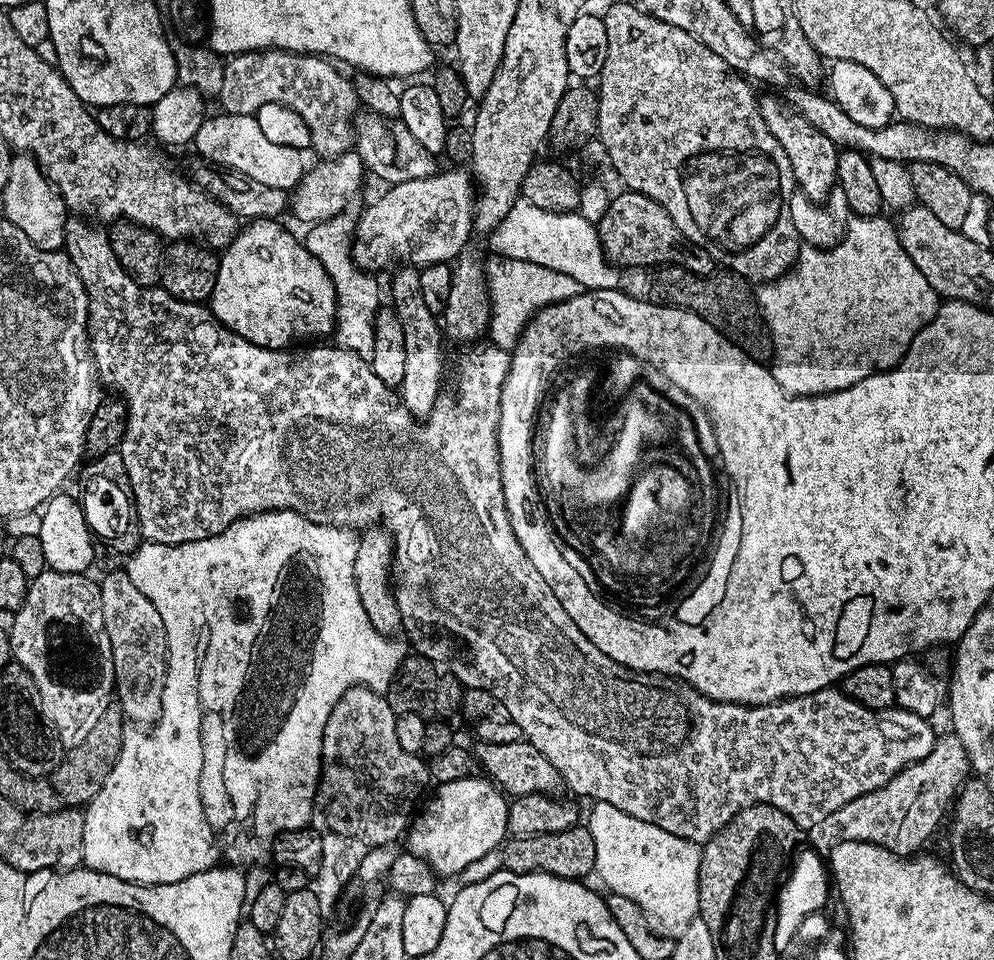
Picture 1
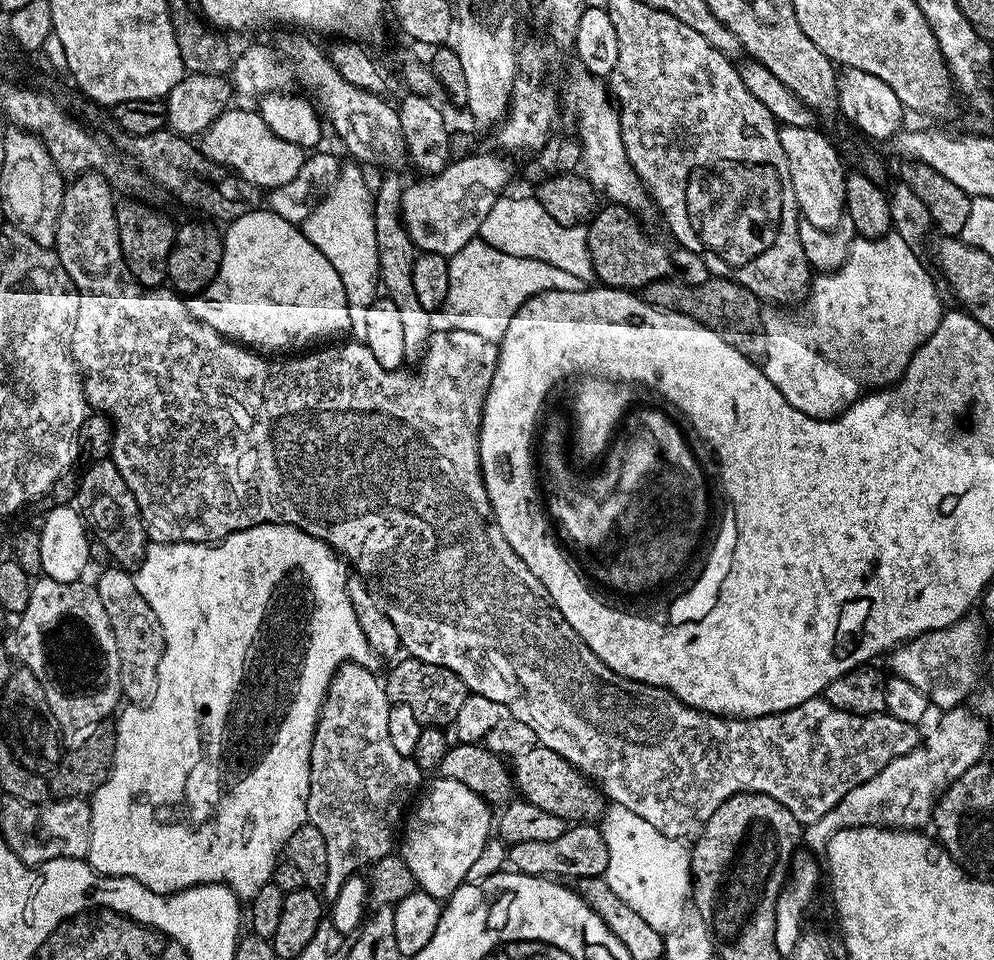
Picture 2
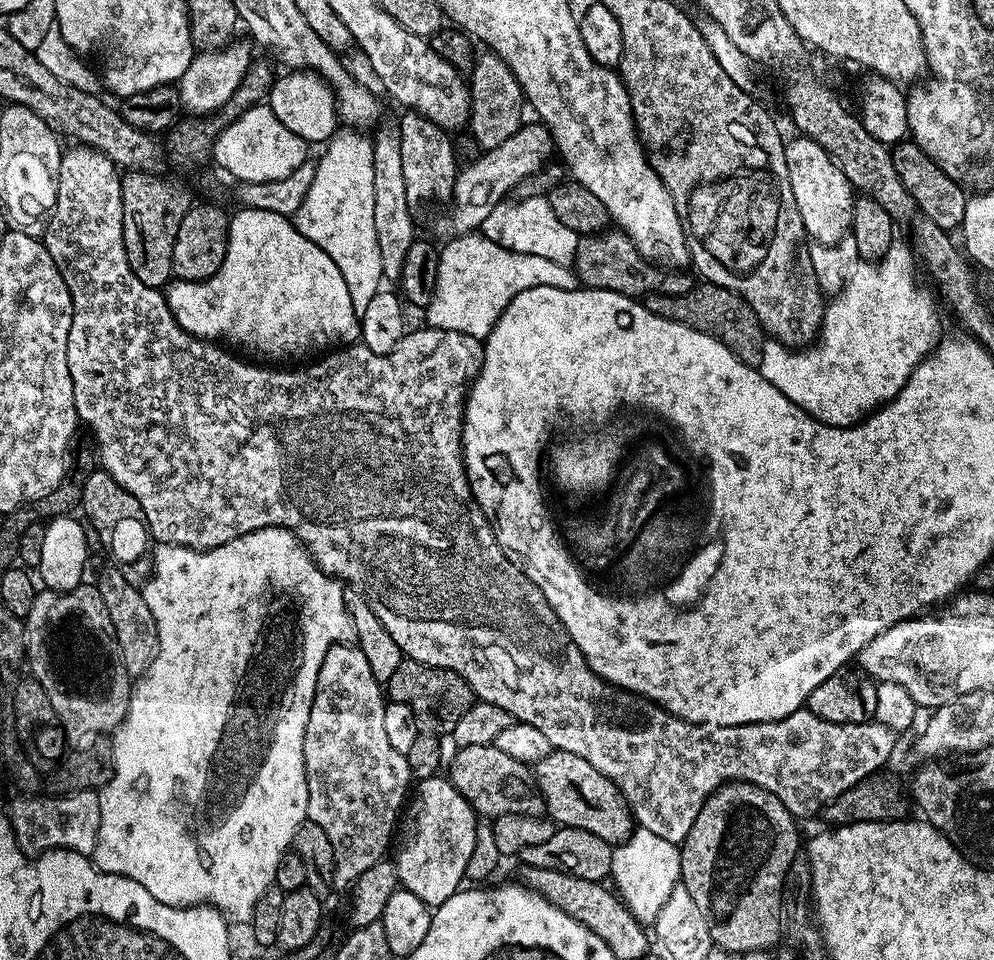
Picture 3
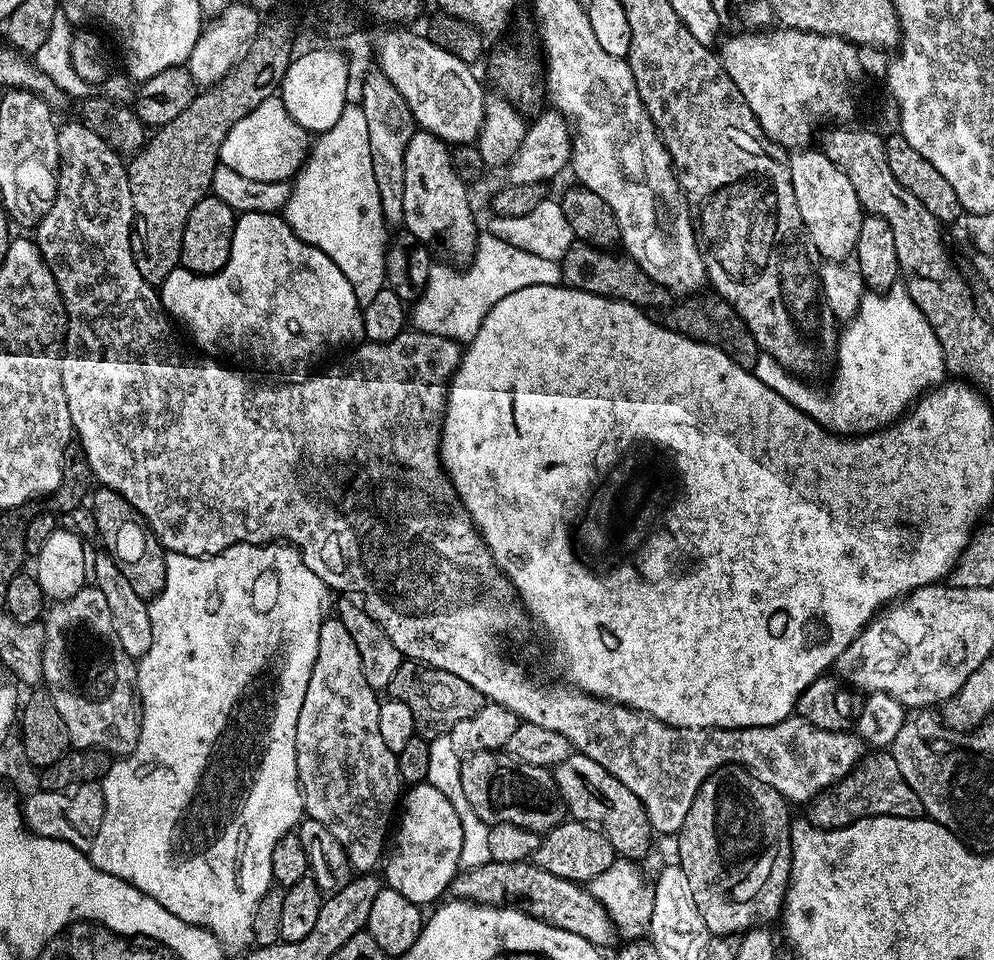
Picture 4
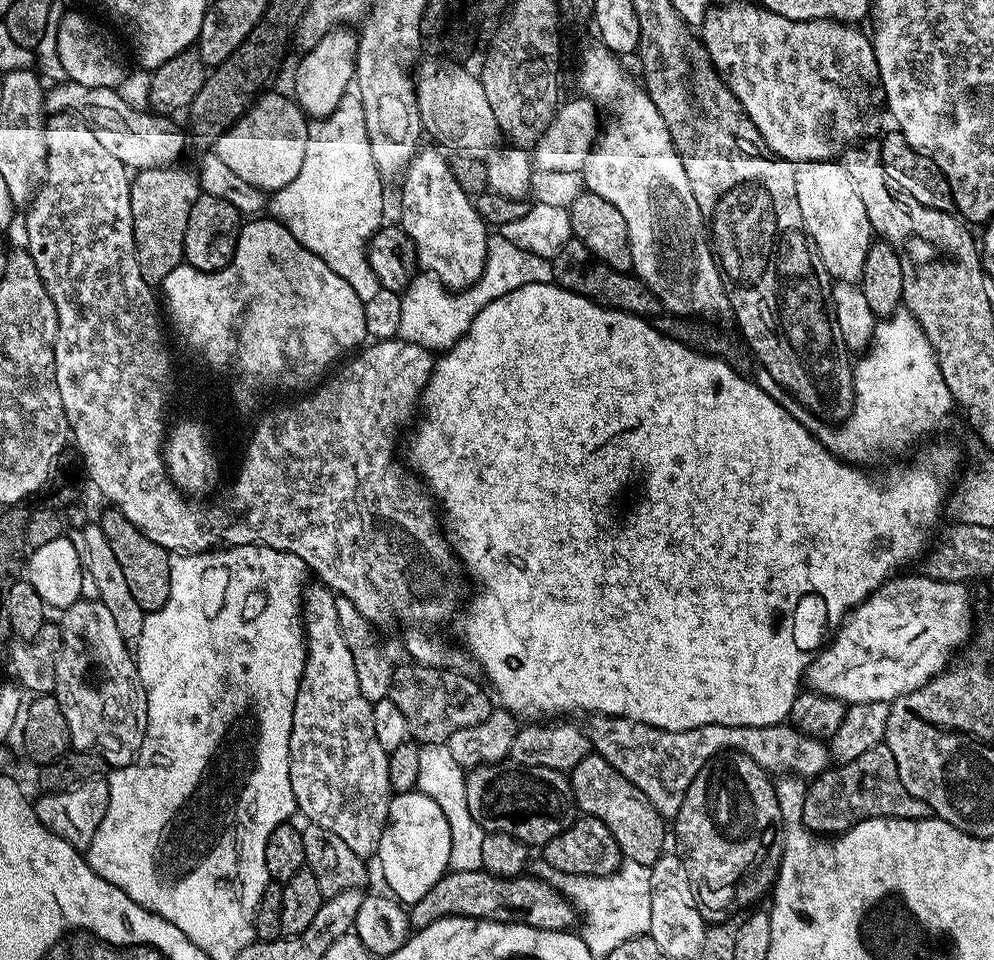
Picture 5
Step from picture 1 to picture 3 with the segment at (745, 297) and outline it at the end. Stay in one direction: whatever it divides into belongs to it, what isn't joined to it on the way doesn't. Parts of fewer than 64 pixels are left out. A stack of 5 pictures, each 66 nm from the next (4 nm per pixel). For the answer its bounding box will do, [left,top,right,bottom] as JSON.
[642,282,766,368]

